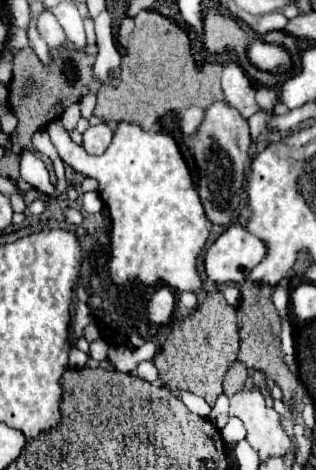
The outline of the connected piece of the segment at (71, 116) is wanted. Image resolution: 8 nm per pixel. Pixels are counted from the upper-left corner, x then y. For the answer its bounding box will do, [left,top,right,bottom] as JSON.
[61,104,81,130]

